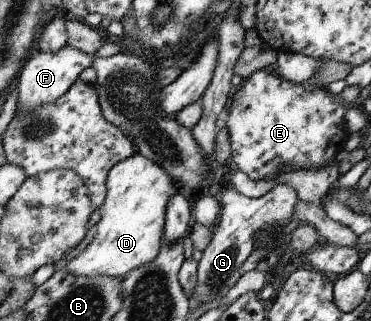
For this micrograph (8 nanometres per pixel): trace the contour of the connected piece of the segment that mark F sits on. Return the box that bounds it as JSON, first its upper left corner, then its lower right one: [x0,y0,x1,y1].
[17,44,93,115]

